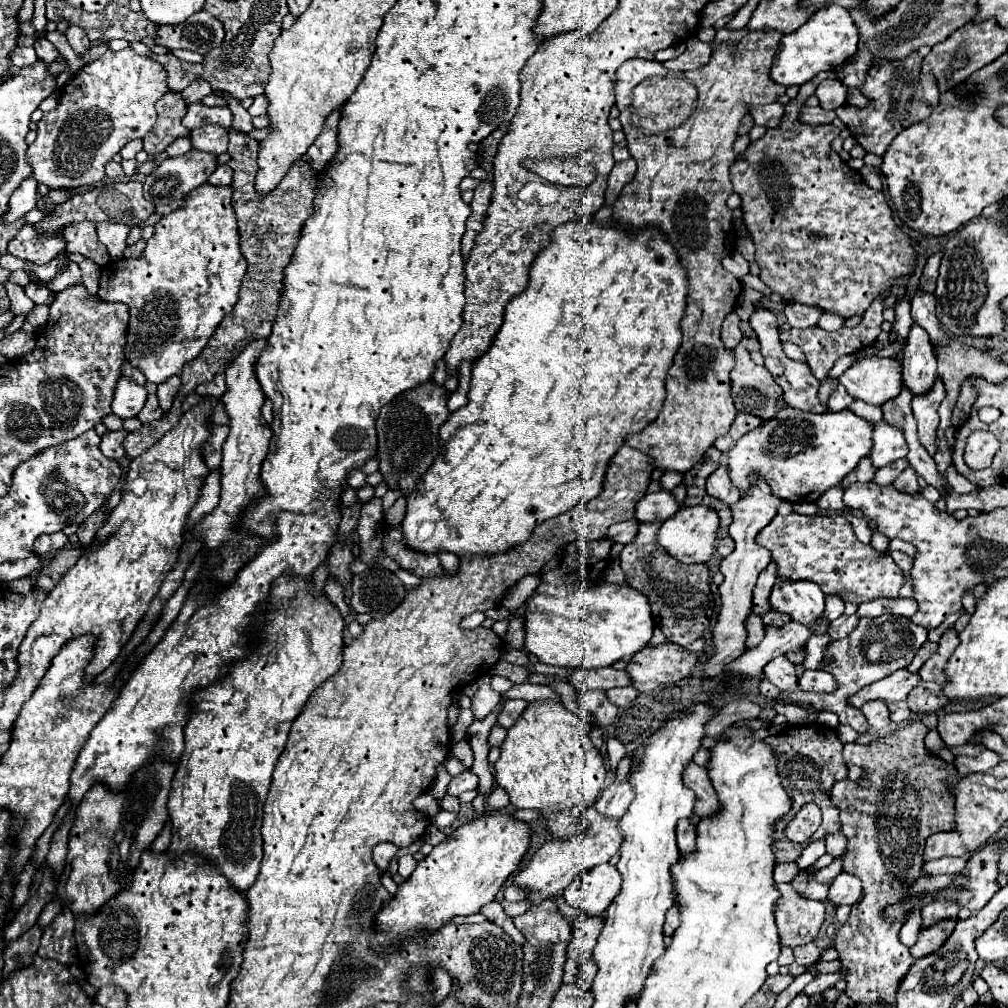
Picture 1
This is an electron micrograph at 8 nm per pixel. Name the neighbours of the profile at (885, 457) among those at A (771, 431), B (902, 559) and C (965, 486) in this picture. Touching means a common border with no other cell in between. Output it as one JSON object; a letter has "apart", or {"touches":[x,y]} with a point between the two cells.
{"A":{"touches":[872,439]},"B":"apart","C":"apart"}

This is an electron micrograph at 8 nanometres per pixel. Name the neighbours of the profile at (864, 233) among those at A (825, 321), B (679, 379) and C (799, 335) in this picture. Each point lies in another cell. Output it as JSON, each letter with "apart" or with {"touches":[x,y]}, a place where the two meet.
{"A":{"touches":[835,313]},"B":{"touches":[729,175]},"C":{"touches":[872,302]}}

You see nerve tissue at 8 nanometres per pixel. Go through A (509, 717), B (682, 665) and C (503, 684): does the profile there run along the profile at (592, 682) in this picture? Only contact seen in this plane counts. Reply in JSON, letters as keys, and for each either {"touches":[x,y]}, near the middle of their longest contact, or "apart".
{"A":"apart","B":{"touches":[629,676]},"C":"apart"}

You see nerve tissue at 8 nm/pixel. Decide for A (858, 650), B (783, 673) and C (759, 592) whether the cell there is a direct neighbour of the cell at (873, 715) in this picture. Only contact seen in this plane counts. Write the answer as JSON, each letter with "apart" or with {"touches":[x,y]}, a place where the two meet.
{"A":{"touches":[866,719]},"B":"apart","C":"apart"}

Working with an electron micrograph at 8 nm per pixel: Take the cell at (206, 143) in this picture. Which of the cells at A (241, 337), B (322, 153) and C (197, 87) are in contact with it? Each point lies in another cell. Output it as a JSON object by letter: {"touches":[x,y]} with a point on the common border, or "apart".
{"A":{"touches":[222,127]},"B":"apart","C":"apart"}

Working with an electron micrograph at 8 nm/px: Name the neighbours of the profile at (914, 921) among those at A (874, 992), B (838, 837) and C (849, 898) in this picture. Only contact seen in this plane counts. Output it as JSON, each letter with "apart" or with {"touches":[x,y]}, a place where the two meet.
{"A":{"touches":[898,937]},"B":"apart","C":"apart"}

